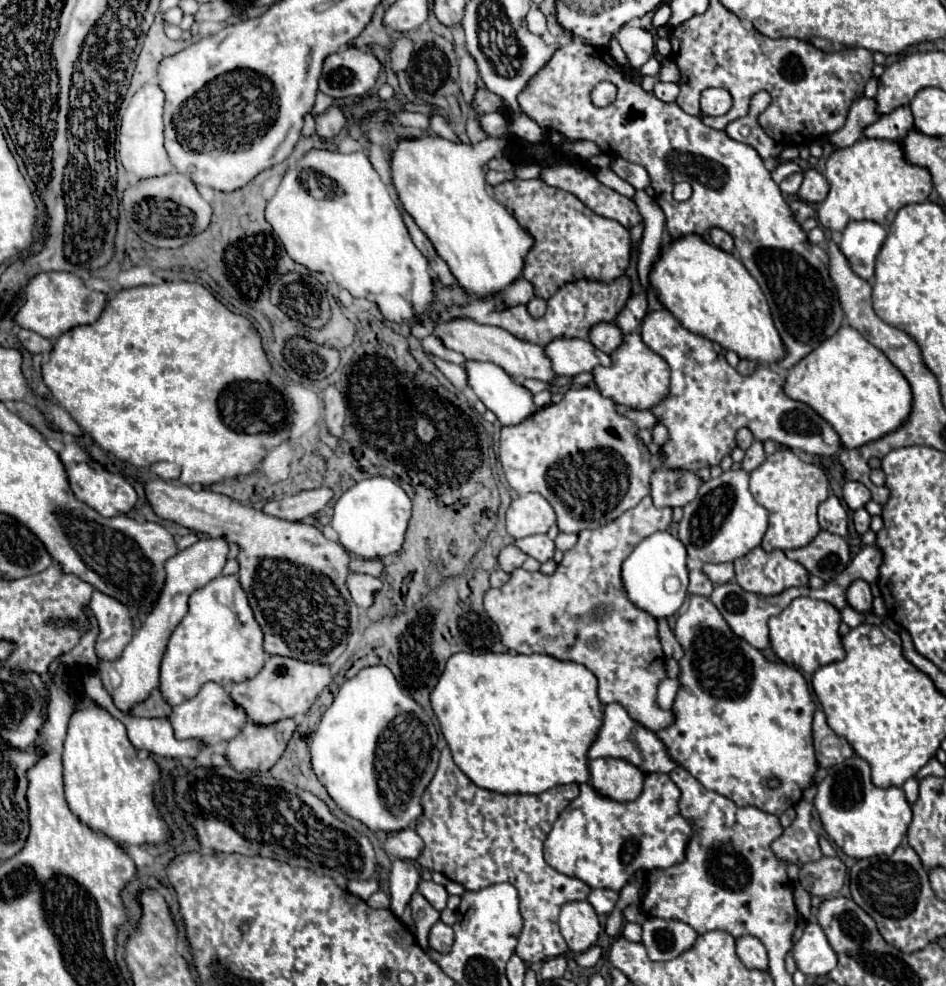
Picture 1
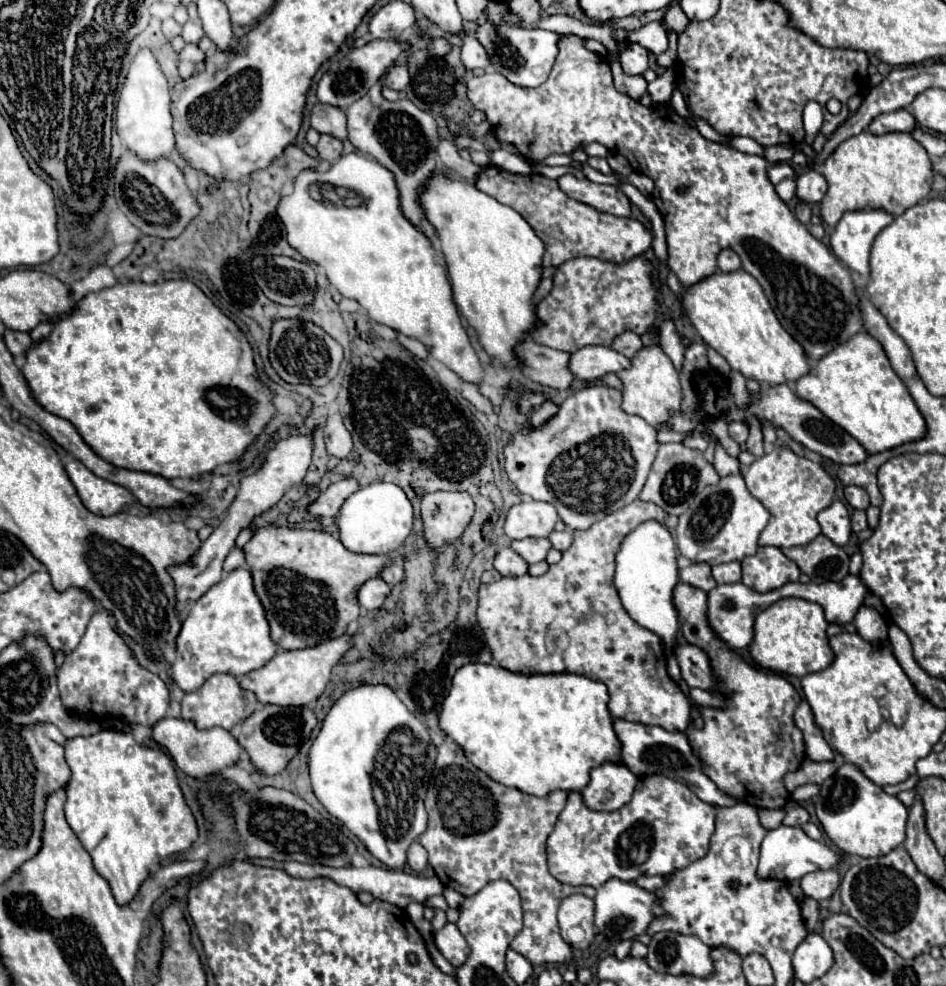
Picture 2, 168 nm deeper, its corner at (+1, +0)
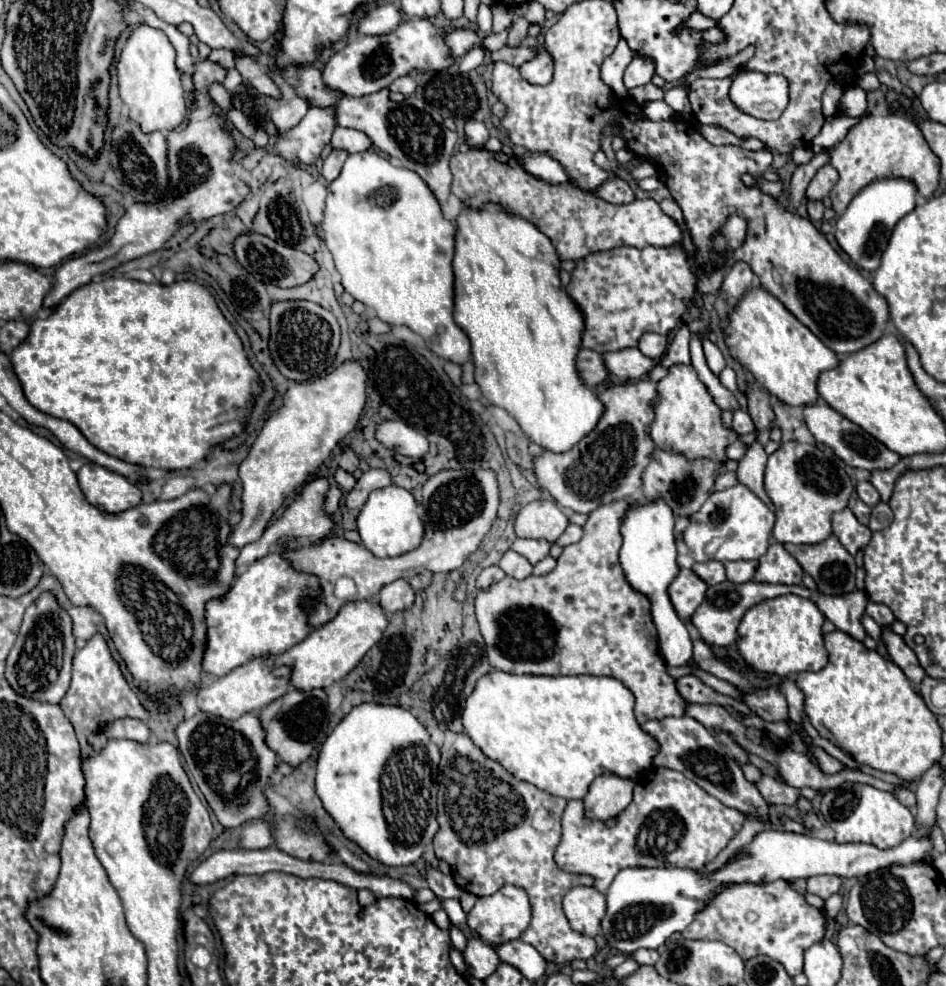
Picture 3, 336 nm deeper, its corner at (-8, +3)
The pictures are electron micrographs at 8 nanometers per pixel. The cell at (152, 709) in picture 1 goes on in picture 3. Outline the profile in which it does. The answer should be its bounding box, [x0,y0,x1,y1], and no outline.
[60,634,150,754]

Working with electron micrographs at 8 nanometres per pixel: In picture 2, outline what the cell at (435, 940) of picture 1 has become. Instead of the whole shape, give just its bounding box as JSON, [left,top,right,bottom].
[435,923,471,967]

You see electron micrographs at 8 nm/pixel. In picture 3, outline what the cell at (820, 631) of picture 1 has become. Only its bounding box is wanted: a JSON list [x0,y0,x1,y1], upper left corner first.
[736,594,828,676]

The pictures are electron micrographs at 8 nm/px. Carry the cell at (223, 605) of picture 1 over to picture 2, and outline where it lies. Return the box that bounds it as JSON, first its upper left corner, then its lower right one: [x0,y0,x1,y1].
[169,567,277,693]

